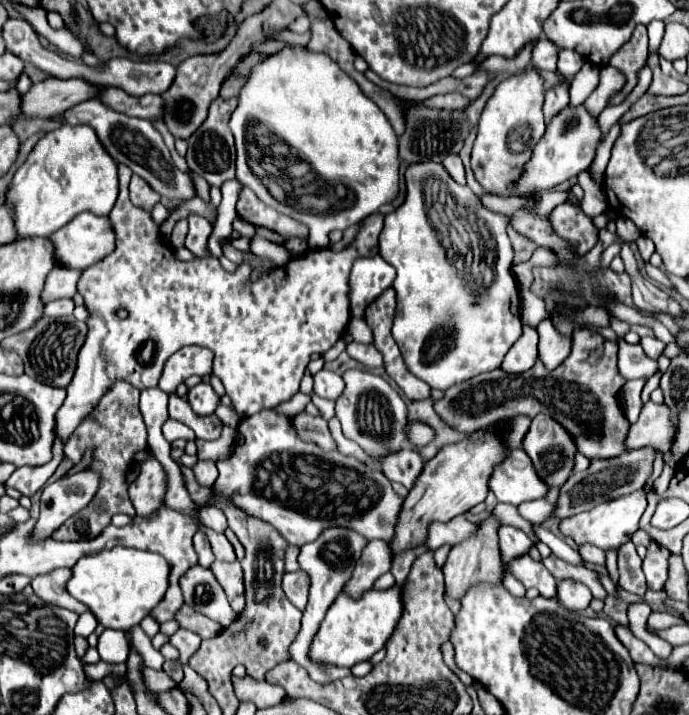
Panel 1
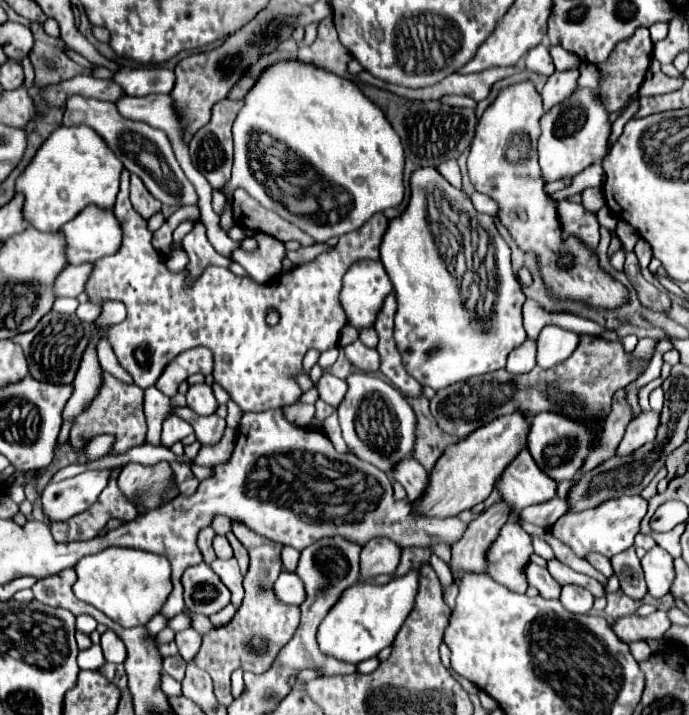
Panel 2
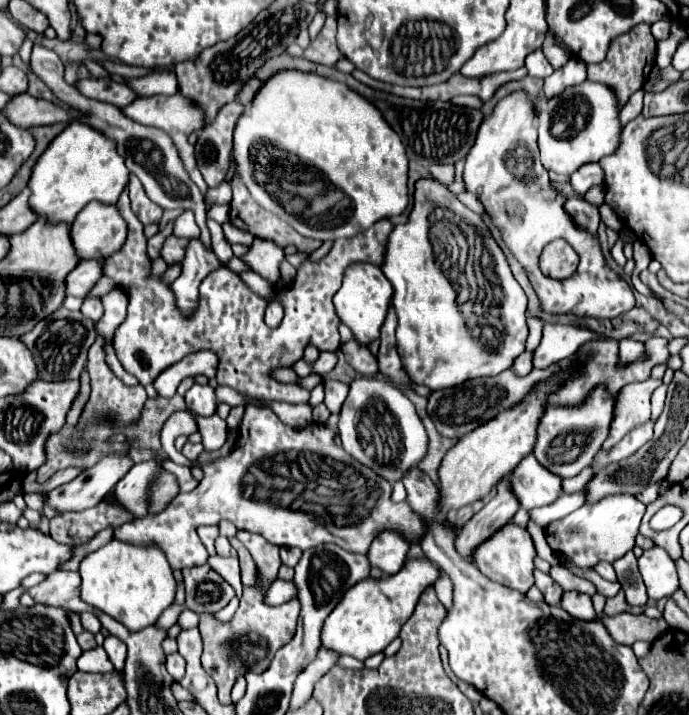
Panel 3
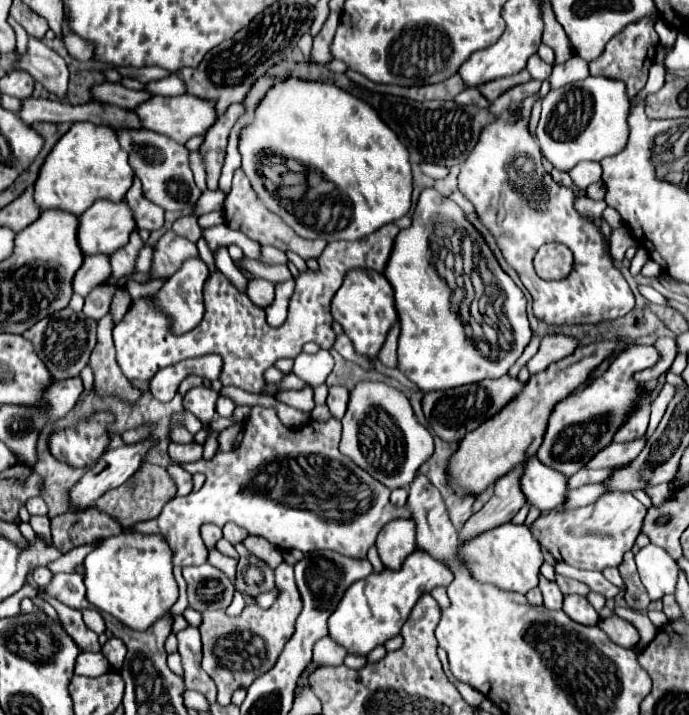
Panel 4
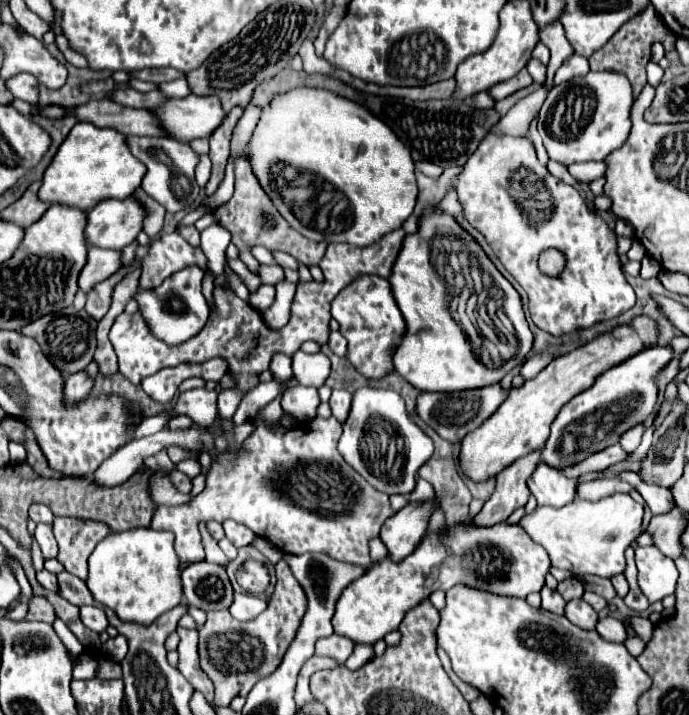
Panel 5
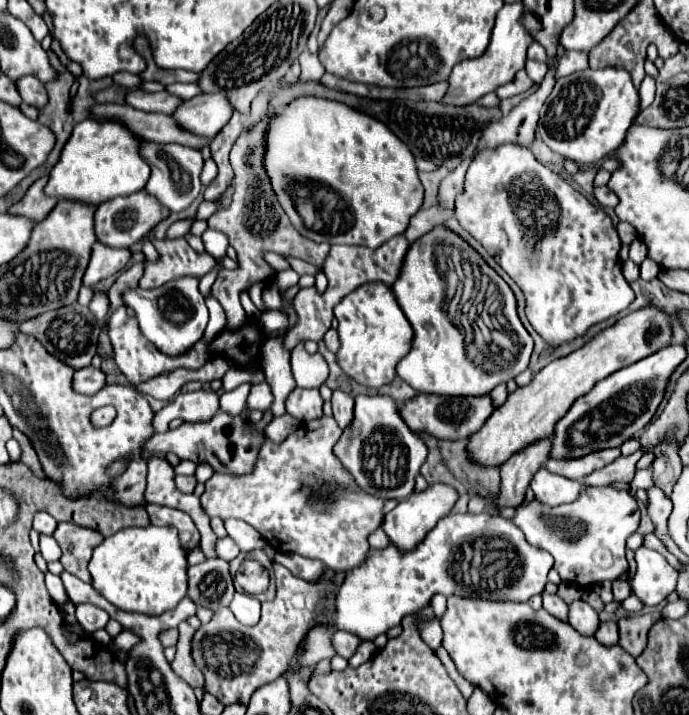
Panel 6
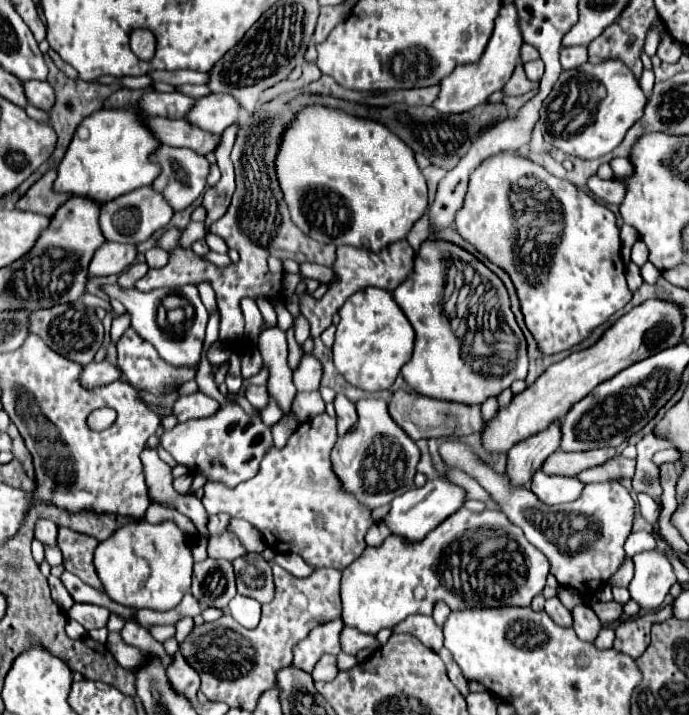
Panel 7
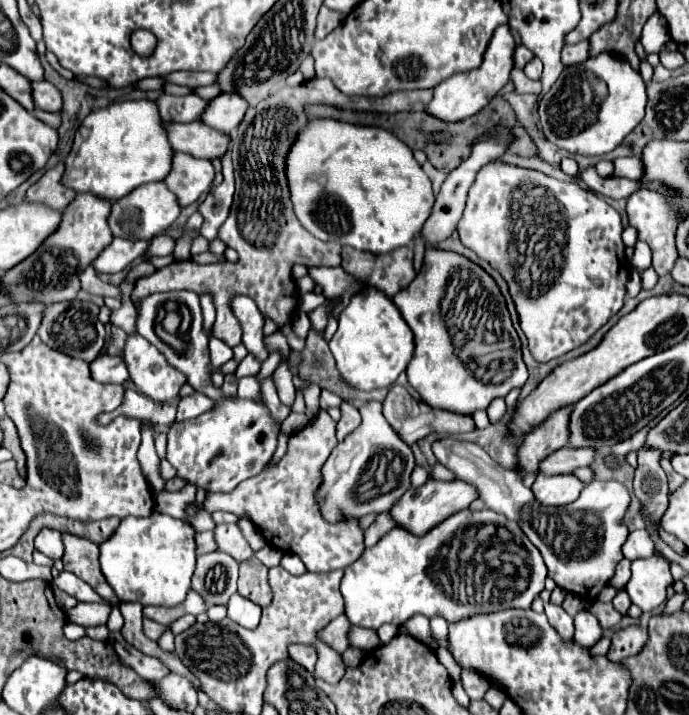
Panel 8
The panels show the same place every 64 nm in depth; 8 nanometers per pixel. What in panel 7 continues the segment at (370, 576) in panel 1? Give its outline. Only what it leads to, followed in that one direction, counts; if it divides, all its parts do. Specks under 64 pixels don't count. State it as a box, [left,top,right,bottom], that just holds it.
[384,480,466,540]

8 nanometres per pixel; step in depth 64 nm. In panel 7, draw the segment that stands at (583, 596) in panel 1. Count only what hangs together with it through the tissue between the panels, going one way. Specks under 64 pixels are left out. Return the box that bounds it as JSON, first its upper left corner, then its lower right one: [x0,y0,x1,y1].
[572,604,602,642]

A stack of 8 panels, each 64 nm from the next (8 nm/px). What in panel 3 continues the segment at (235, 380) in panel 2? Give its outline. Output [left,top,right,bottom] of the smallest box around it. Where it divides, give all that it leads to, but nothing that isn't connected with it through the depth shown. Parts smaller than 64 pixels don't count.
[104,190,392,406]

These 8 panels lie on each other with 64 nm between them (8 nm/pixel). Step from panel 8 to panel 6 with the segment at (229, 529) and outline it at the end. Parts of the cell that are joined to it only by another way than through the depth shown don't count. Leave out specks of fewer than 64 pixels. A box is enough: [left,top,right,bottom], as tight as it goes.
[216,536,240,562]

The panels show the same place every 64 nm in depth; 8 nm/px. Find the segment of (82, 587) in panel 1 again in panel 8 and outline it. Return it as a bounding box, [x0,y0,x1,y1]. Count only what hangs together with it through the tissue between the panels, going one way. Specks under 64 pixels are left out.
[100,512,196,606]

